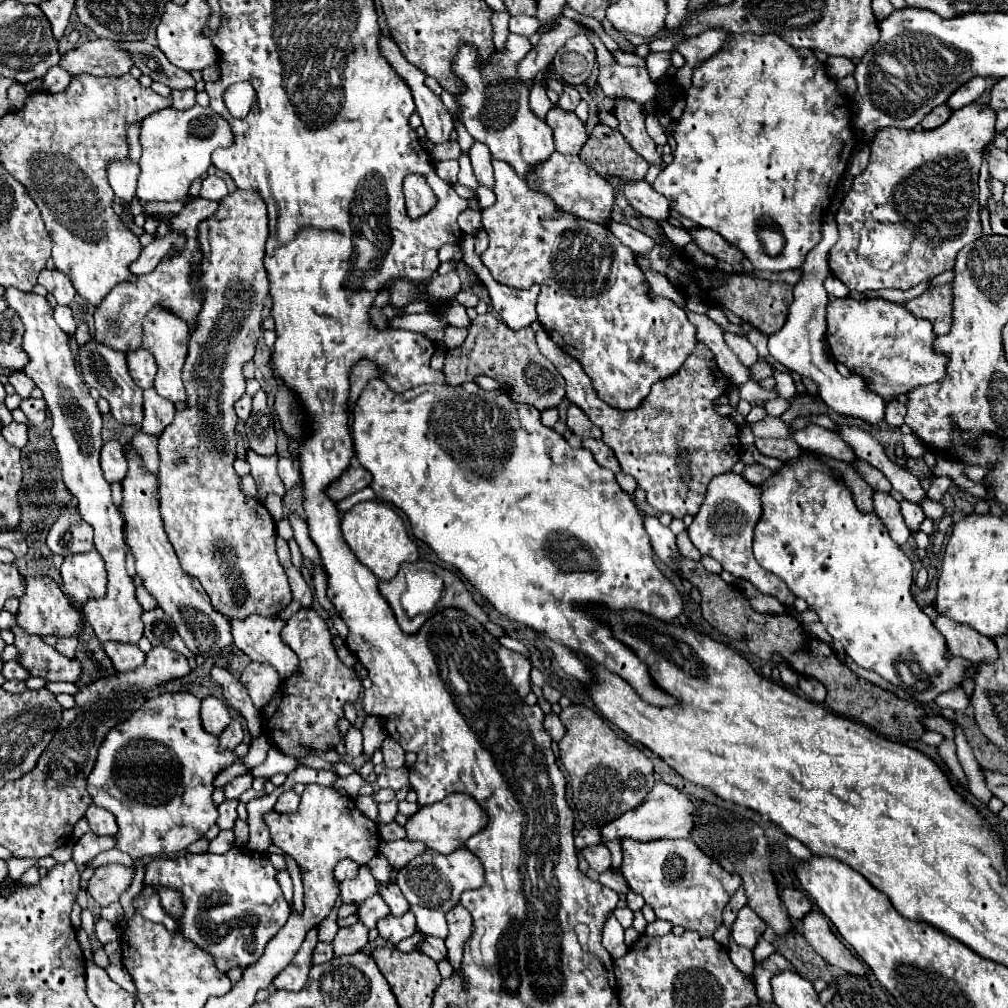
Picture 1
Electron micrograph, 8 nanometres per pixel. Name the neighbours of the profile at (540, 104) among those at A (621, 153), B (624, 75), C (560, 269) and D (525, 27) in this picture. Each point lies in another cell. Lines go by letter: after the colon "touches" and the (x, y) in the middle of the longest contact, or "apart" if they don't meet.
A: apart
B: apart
C: apart
D: apart

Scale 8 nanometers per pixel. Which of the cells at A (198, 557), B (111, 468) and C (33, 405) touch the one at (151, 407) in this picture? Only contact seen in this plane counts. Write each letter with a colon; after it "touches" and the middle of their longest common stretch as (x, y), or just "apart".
A: touches (168, 425)
B: apart
C: apart

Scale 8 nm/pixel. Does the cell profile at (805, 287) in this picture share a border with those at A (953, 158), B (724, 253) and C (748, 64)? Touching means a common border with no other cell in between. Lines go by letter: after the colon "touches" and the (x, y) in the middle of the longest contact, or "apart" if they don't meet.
A: touches (834, 245)
B: apart
C: touches (817, 242)

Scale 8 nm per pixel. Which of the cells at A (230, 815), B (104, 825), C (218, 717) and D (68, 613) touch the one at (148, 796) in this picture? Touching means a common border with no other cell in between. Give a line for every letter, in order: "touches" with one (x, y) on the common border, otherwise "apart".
A: touches (217, 814)
B: touches (110, 812)
C: touches (202, 723)
D: apart

